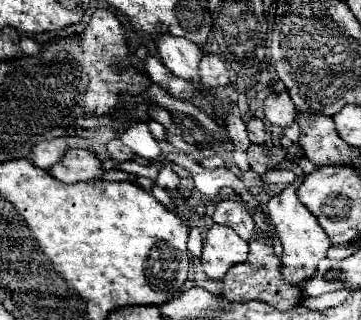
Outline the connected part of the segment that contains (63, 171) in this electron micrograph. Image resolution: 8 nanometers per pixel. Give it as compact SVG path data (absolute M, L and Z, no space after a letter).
M67 149L67 153L61 157L59 163L55 163L47 173L55 177L61 183L79 183L79 181L93 181L93 179L105 179L105 181L133 181L135 175L123 173L119 169L103 171L99 159L83 149Z

